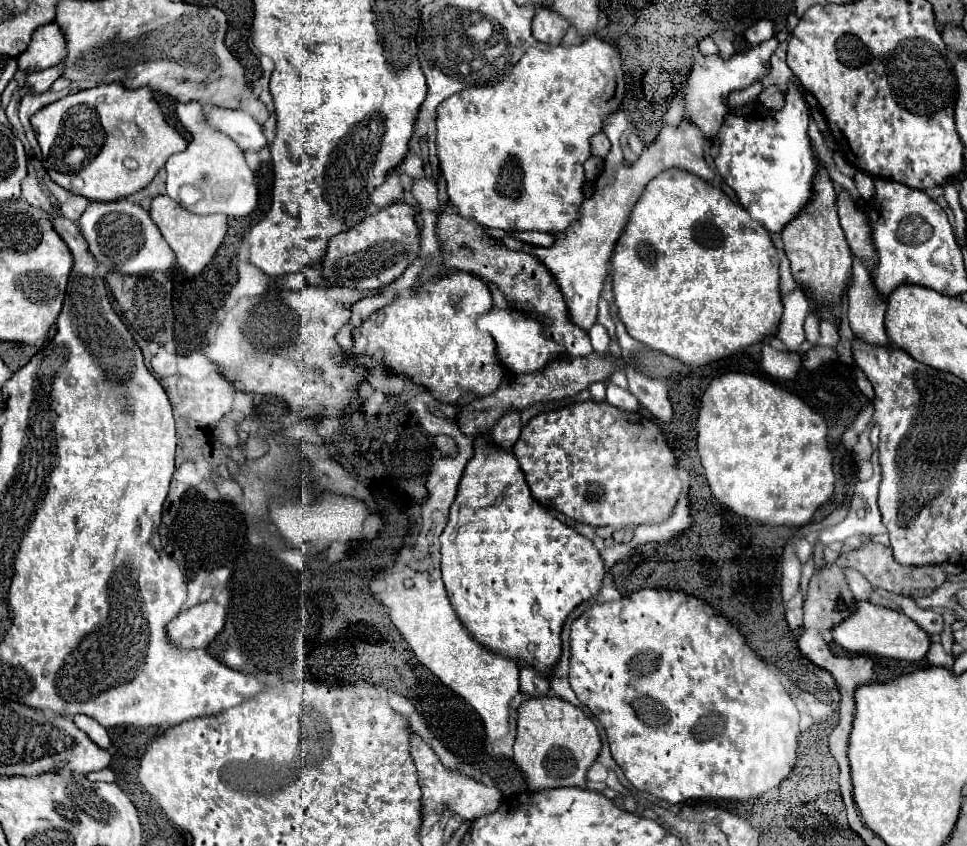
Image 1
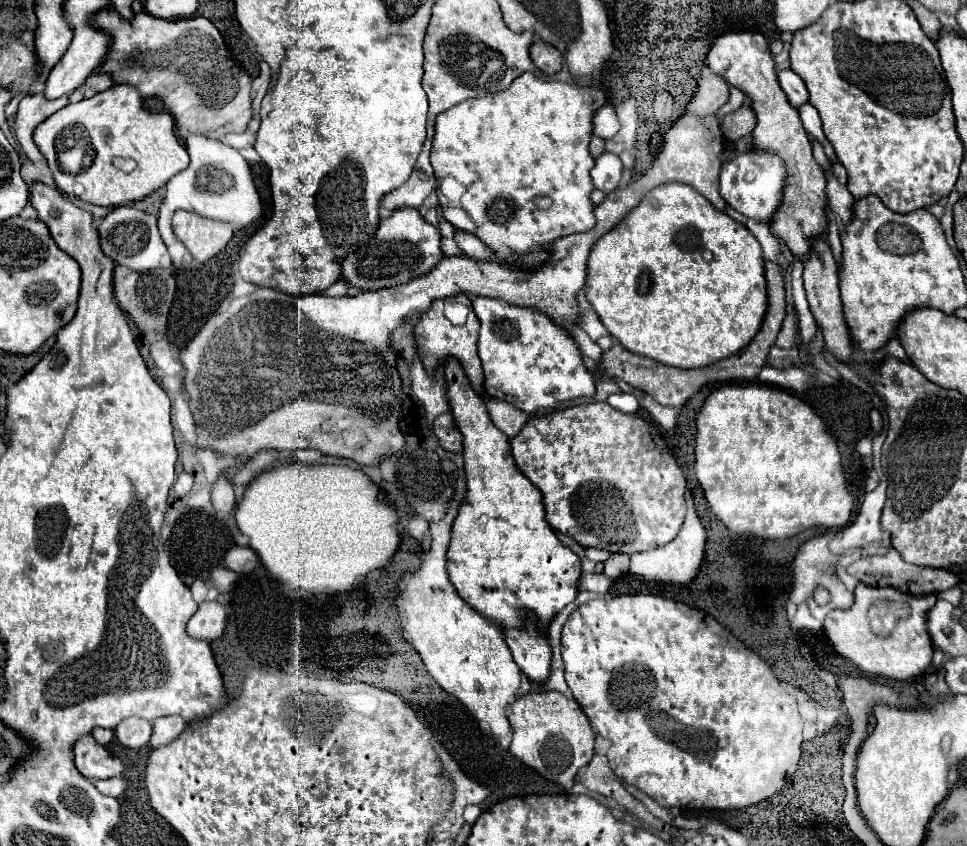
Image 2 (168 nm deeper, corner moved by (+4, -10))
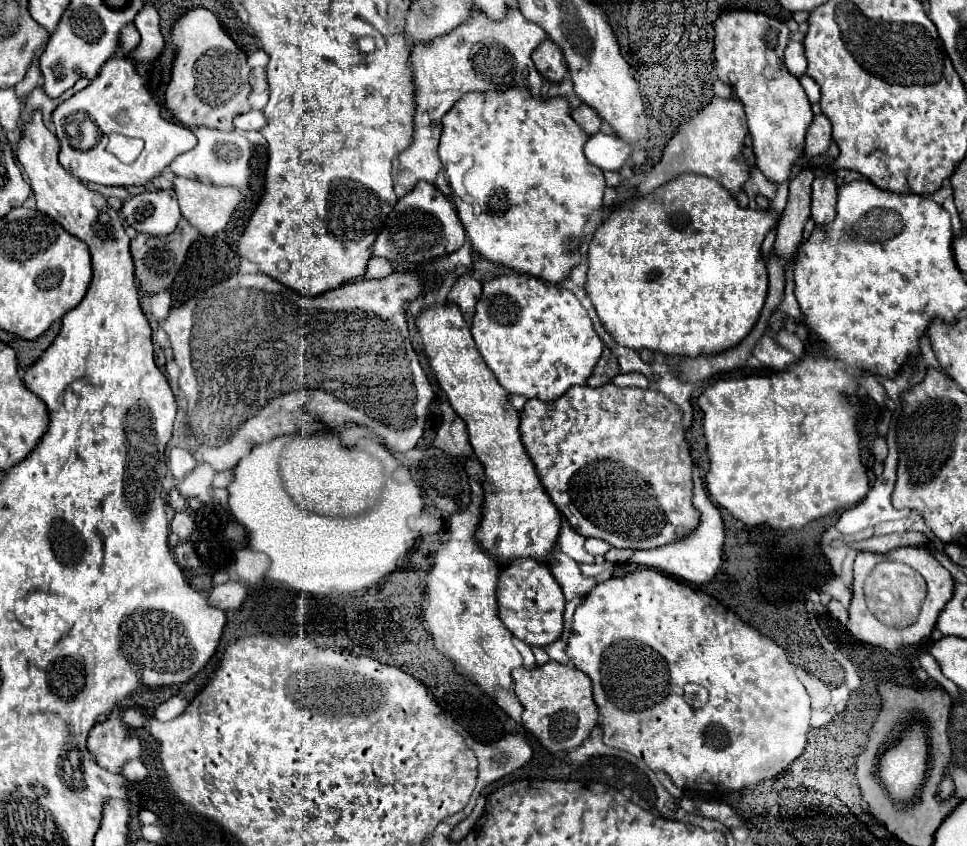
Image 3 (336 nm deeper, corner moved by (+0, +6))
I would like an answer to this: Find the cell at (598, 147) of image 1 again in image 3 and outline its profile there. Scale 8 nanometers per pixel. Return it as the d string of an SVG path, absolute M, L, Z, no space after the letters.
M581 104L579 108L573 110L573 120L587 132L587 134L593 134L593 132L599 132L601 128L601 118L593 112L593 108Z

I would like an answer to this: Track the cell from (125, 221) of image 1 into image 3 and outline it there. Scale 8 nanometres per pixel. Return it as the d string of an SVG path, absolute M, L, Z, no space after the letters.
M175 190L137 194L123 202L121 214L125 222L129 222L129 226L133 226L137 232L149 232L153 236L173 232L181 220Z

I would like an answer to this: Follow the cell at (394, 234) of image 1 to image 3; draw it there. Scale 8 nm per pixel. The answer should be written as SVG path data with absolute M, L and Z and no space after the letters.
M421 182L393 208L387 226L373 244L373 256L383 256L391 262L423 262L453 254L463 246L463 242L465 232L455 204L437 190L435 184Z

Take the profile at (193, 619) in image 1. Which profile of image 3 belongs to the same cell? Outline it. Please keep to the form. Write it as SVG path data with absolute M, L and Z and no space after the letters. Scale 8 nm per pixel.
M233 580L213 586L209 592L209 604L221 610L237 610L245 598L247 598L247 588L241 582Z

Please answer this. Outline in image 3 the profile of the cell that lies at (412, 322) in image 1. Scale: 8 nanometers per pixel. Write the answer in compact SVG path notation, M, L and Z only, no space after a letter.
M469 274L459 276L457 282L453 284L451 292L449 292L451 304L459 304L459 308L461 308L467 322L471 322L471 318L473 318L475 304L479 300L477 296L481 296L481 282L473 280Z

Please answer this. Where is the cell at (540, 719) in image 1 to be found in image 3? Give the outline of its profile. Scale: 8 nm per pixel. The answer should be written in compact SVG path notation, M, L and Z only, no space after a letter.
M549 660L543 666L535 666L535 668L517 668L511 672L513 676L513 686L515 686L515 694L521 700L525 712L523 712L523 726L533 732L539 742L549 750L549 752L567 752L577 748L593 730L593 726L597 724L597 706L593 702L593 692L591 692L591 680L589 676L585 676L581 670L577 670L575 666L569 664L559 664L555 660Z

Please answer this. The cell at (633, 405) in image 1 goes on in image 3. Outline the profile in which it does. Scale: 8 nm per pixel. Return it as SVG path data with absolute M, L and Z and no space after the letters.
M629 372L629 374L617 374L613 378L613 384L615 386L637 386L637 388L647 388L649 386L649 380L639 374L639 372Z

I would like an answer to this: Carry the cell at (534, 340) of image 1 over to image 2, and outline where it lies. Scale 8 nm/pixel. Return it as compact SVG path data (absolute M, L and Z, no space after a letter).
M481 296L473 300L473 310L481 322L477 348L489 396L503 398L527 414L551 410L579 396L595 396L595 380L581 362L577 342L547 316Z

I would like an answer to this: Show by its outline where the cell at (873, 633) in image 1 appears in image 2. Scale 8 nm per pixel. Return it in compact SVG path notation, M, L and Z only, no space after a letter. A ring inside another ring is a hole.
M859 584L855 590L855 604L849 610L833 610L825 616L825 636L831 640L837 654L843 658L849 658L855 666L859 666L867 674L877 674L893 680L909 680L921 676L927 666L931 664L933 656L933 644L925 628L927 610L935 604L937 596L905 596L897 592L895 588L871 588L865 584ZM875 600L889 600L889 602L903 602L911 608L911 616L897 622L895 630L889 636L877 636L869 628L869 608L875 604Z

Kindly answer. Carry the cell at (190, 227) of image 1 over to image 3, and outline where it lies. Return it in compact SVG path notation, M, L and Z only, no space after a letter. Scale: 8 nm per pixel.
M177 176L173 188L179 198L181 214L203 236L215 236L221 232L241 202L241 192L233 186L205 184L193 178Z

